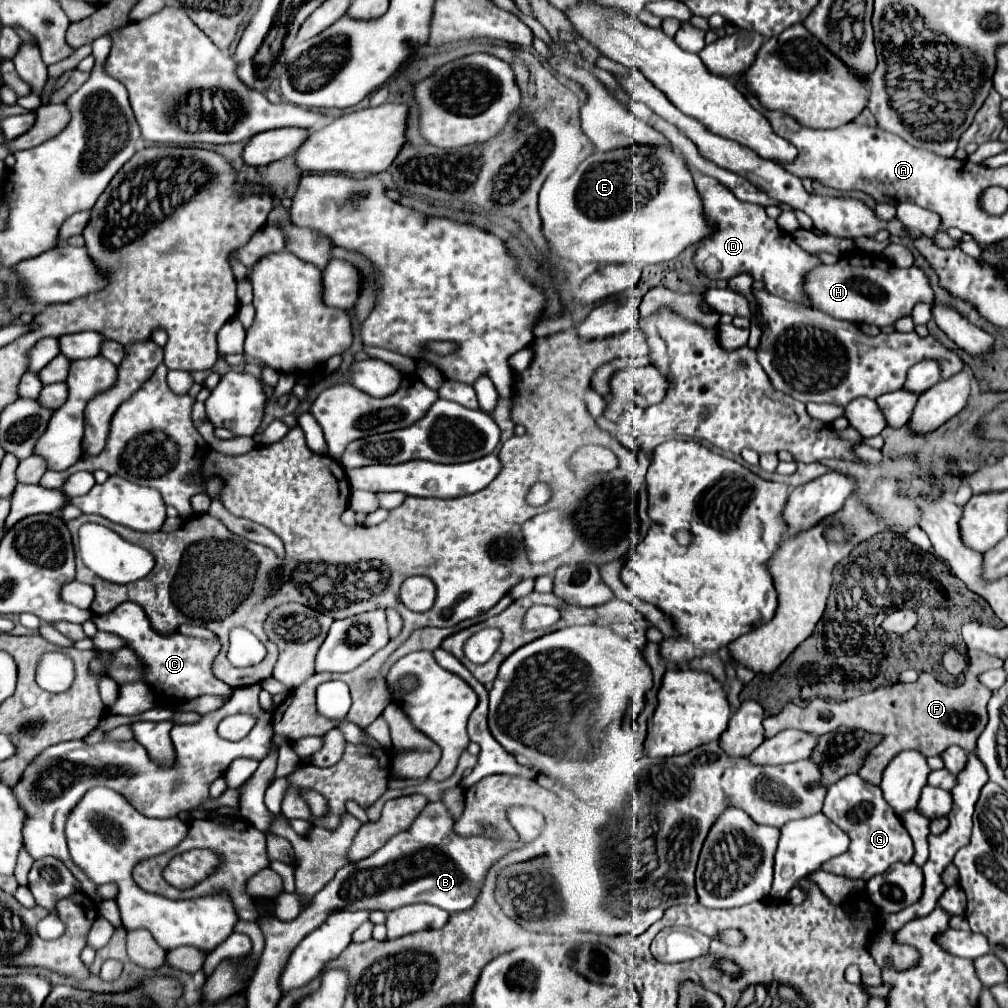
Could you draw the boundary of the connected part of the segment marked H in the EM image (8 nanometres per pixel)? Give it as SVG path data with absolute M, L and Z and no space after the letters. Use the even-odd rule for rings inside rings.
M851 251L843 255L835 265L819 265L803 277L803 291L807 295L807 303L811 309L823 311L835 319L851 321L857 325L895 325L901 317L911 315L913 307L917 303L929 303L933 305L935 293L929 285L929 279L919 267L909 267L909 269L899 269L895 265L889 265L885 259L877 255L869 255L863 251ZM861 283L873 283L881 289L885 295L883 301L871 299L863 289Z

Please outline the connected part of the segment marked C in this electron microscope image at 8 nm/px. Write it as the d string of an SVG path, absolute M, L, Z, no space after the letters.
M121 603L115 611L105 613L105 615L93 615L91 621L99 631L105 633L115 633L125 641L129 649L135 651L135 655L141 659L143 667L143 681L151 687L151 691L157 697L159 707L169 707L175 709L183 701L191 701L201 695L219 695L223 699L231 697L231 687L227 683L219 681L213 675L213 661L215 655L221 651L219 639L199 639L199 637L187 637L181 633L171 633L171 635L159 635L153 631L145 611L137 603Z

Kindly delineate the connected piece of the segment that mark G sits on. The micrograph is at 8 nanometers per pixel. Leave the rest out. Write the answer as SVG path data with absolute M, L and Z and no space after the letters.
M857 773L847 775L839 779L835 785L829 787L823 813L839 825L851 839L849 851L845 855L839 855L823 865L823 871L845 875L851 879L871 879L873 875L885 873L889 865L901 861L909 863L913 859L913 841L899 821L897 813L891 811L891 805L883 799L883 791L877 785L871 785L863 781Z

